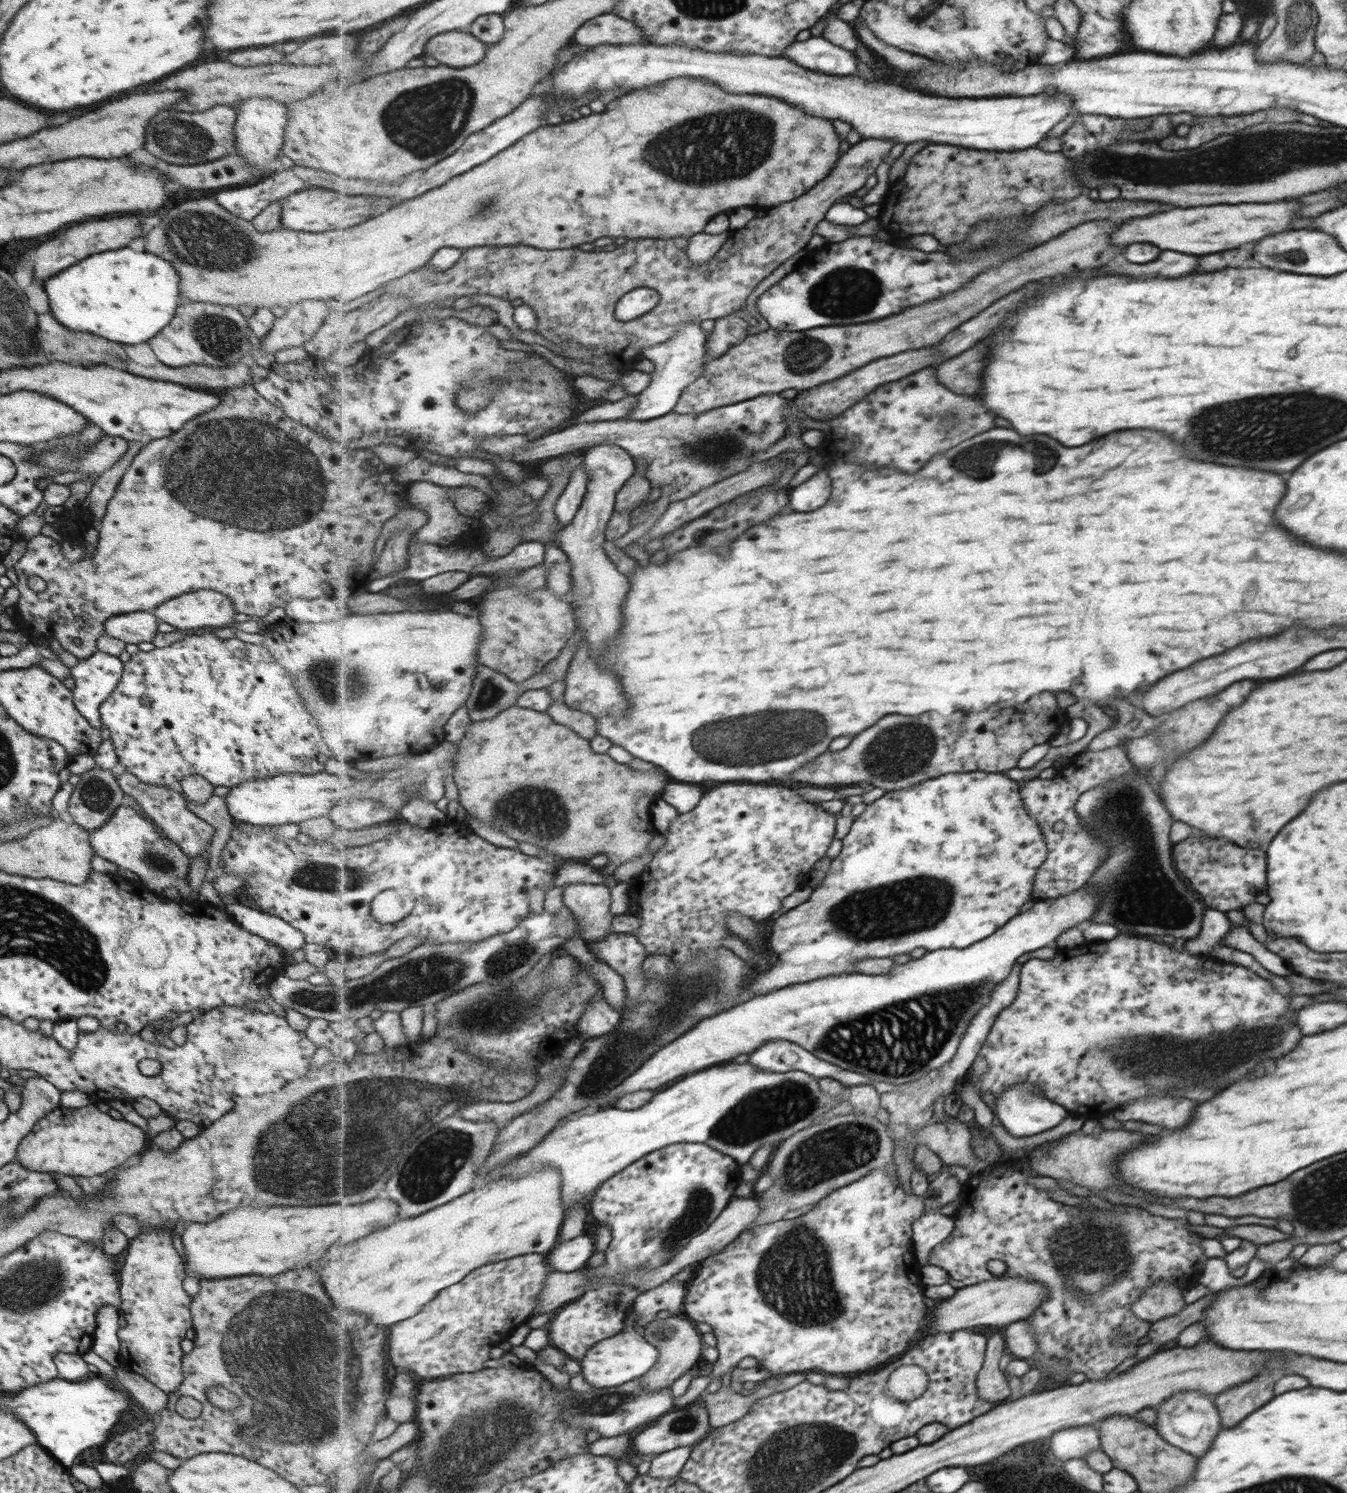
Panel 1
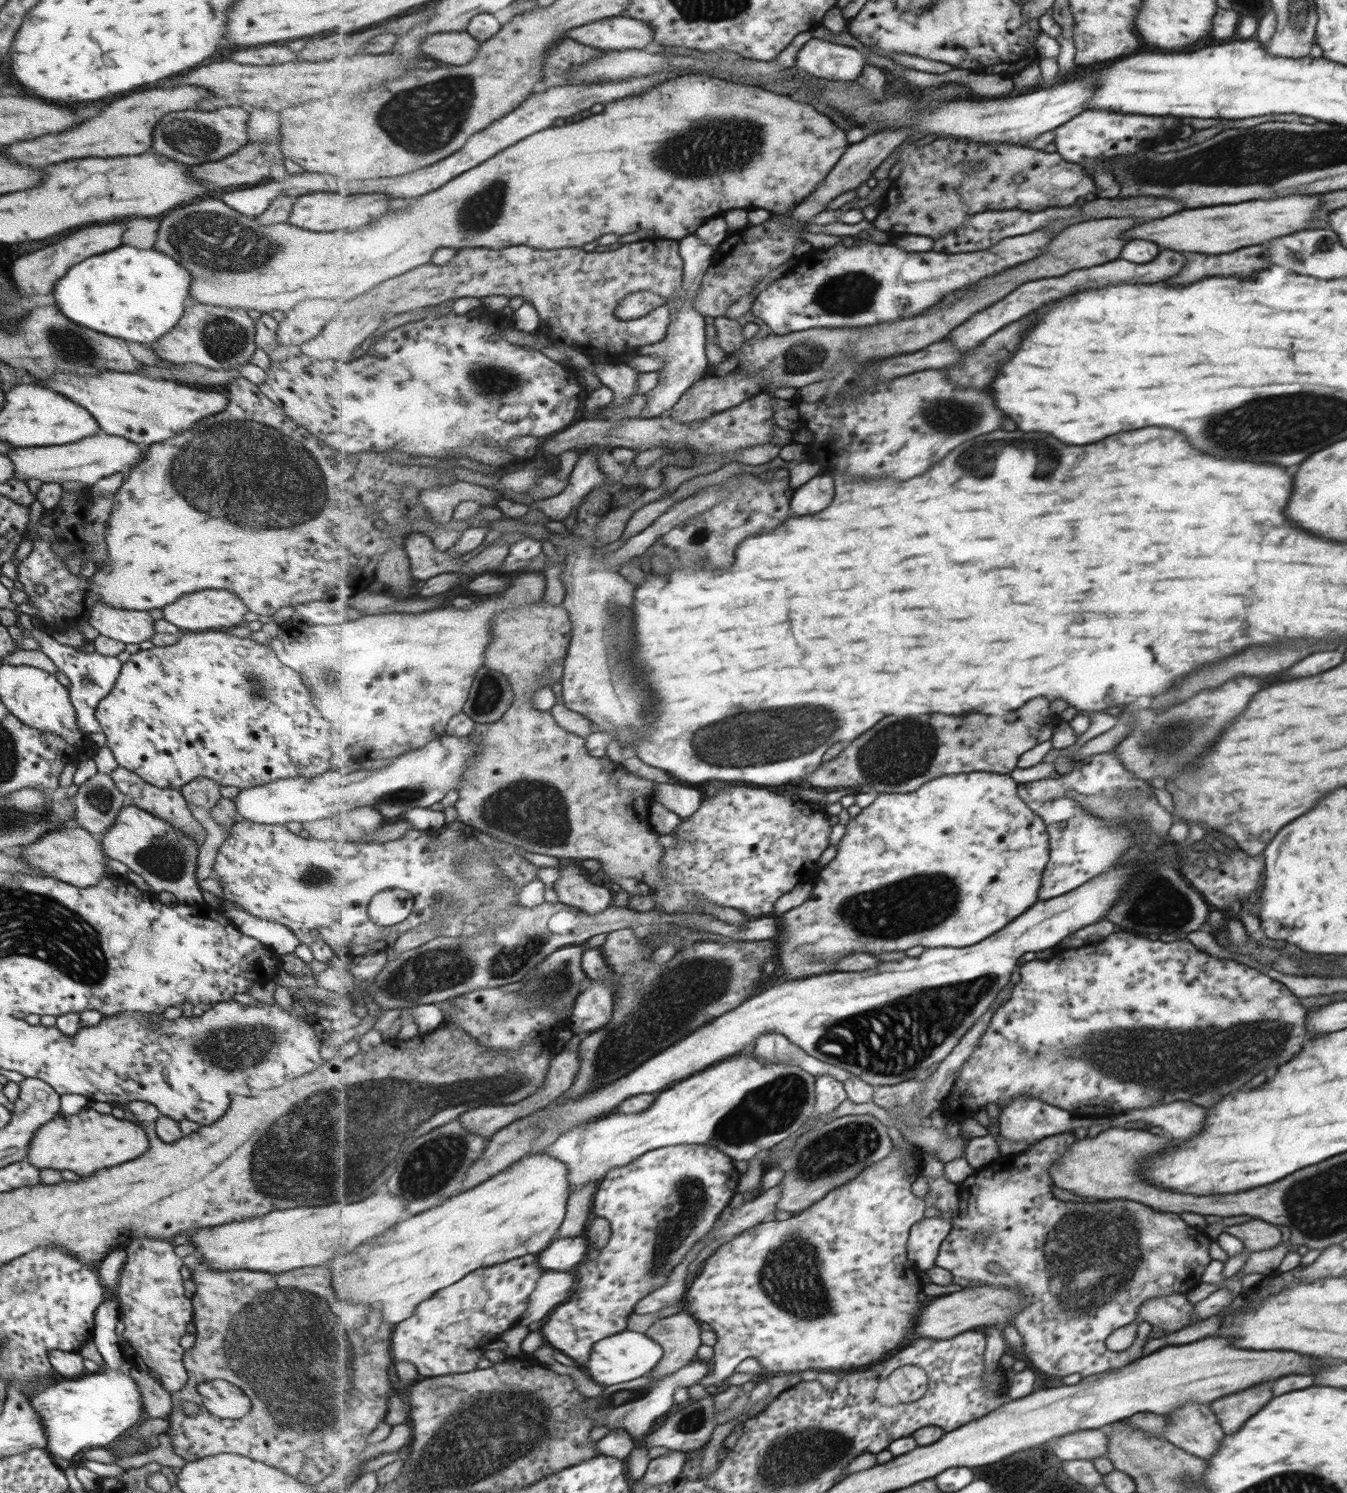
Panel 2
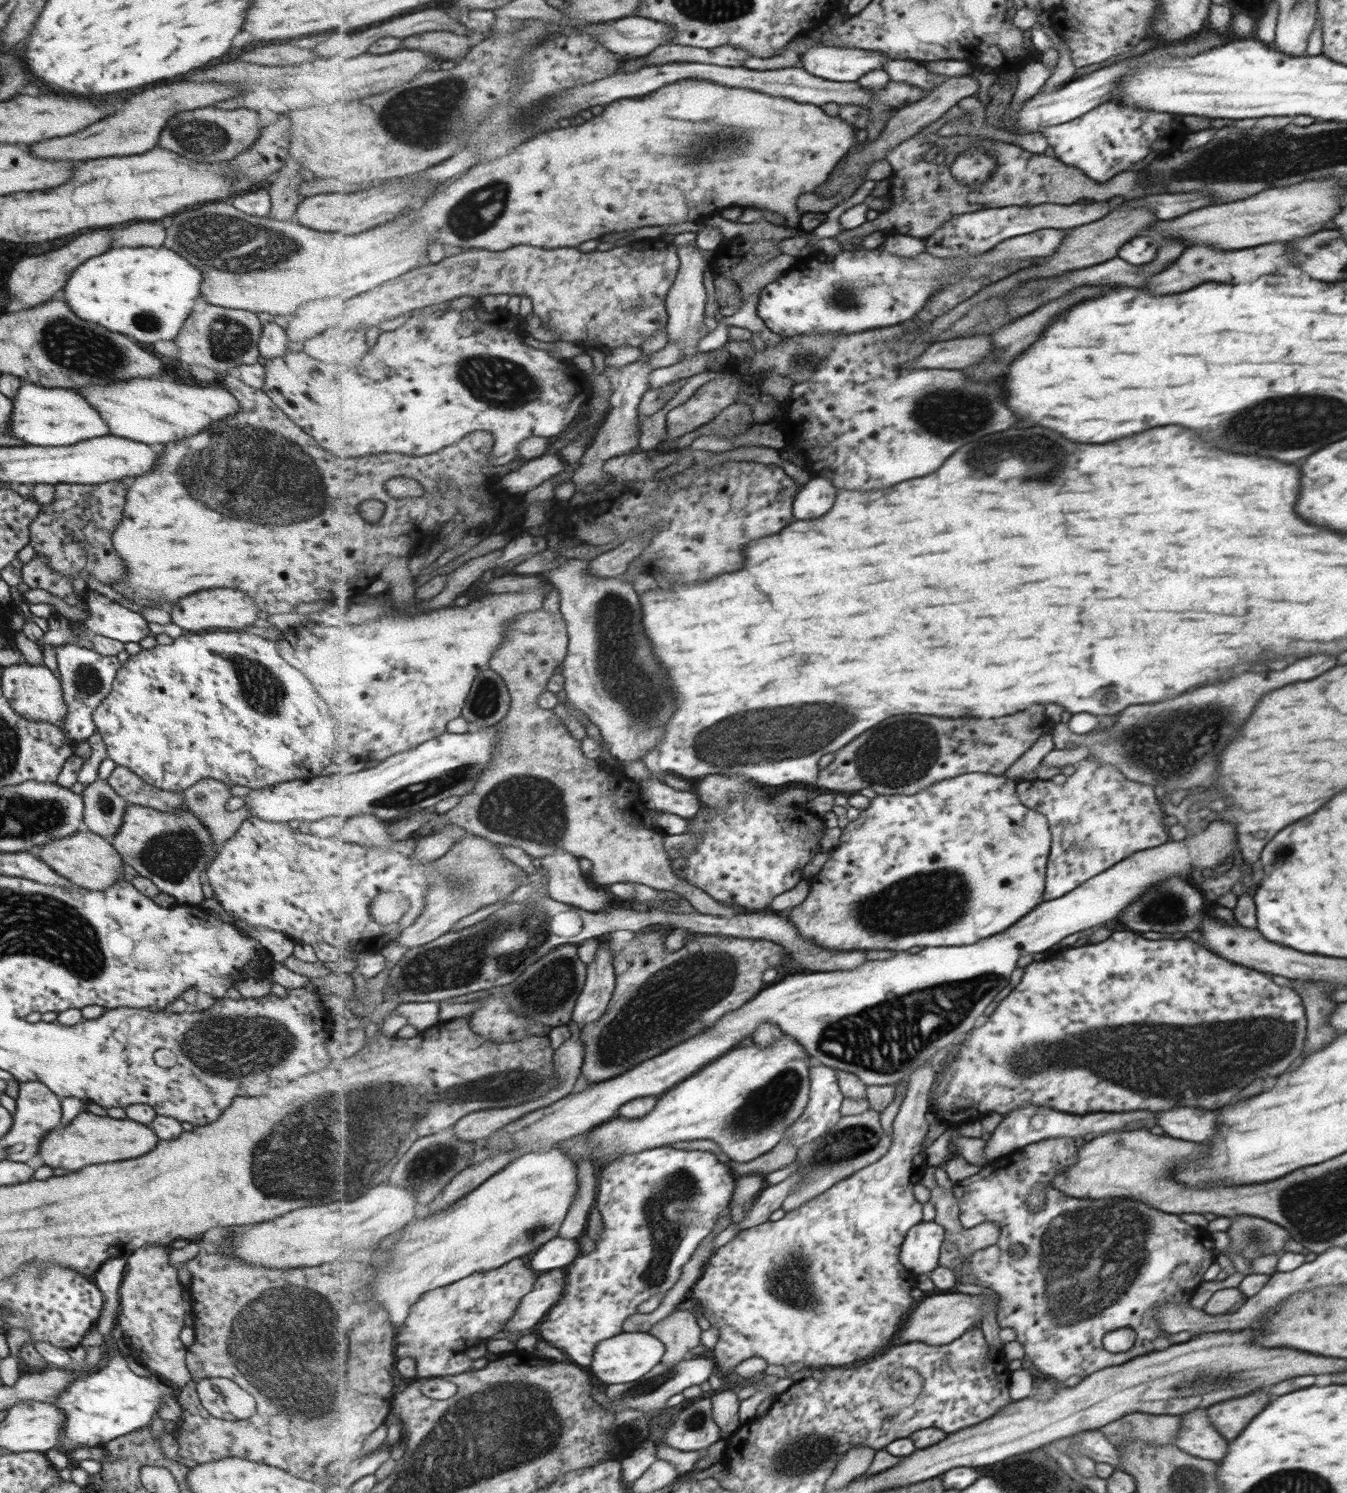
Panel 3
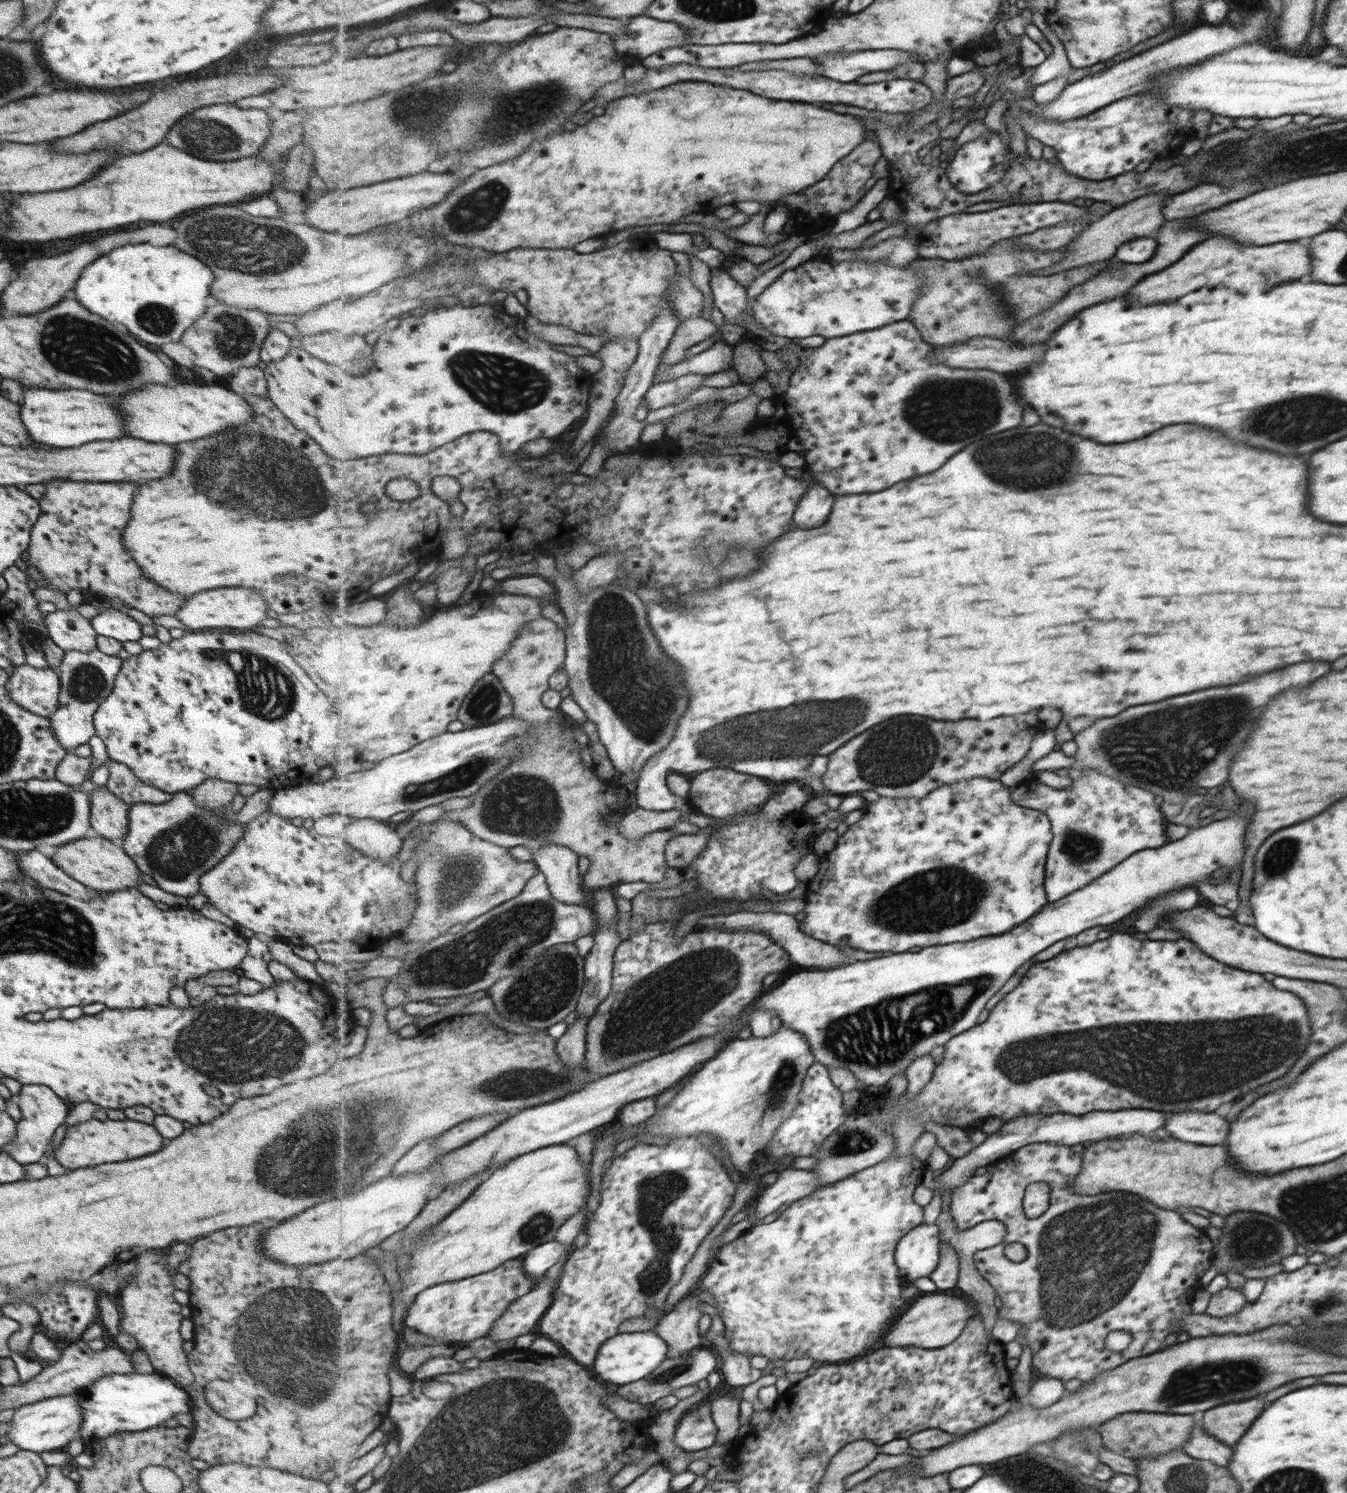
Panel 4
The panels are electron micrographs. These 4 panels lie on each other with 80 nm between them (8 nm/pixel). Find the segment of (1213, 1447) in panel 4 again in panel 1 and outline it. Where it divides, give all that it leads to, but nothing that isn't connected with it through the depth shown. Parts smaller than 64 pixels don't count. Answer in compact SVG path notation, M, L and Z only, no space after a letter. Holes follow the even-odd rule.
M1182 1392L1174 1396L1174 1400L1166 1400L1157 1411L1157 1432L1171 1445L1181 1448L1184 1452L1200 1458L1208 1452L1216 1434L1222 1430L1221 1413L1218 1411L1214 1396L1202 1392Z

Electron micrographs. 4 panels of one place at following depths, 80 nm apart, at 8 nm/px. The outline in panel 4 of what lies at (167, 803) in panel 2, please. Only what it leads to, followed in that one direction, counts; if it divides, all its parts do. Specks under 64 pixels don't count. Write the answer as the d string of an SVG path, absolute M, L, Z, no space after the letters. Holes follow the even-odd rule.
M108 757L104 762L108 767L107 789L120 800L131 806L136 803L164 804L171 794L142 782L125 764Z

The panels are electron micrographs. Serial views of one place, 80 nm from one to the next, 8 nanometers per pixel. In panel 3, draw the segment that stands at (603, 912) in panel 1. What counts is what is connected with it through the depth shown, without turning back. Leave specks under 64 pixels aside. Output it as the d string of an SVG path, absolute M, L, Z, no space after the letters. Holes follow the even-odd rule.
M556 852L544 857L543 866L548 870L551 881L549 892L553 900L589 911L600 913L609 908L612 894L592 888L584 876L581 858L570 852Z

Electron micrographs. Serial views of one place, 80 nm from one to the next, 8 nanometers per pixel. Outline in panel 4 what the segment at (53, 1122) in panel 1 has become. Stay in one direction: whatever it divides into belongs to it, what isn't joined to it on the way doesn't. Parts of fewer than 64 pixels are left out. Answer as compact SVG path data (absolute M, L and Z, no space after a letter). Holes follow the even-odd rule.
M94 1118L82 1123L68 1127L64 1141L54 1151L53 1144L51 1152L55 1153L58 1162L67 1169L76 1170L99 1164L122 1162L141 1158L148 1154L154 1154L162 1148L162 1136L156 1132L154 1125L134 1120L114 1121L106 1120L101 1122Z

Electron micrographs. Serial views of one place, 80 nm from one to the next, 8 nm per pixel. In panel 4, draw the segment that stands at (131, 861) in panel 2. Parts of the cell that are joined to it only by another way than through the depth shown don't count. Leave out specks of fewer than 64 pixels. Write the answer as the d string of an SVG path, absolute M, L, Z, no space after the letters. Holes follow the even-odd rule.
M178 791L171 794L171 799L169 801L166 801L164 804L152 804L152 803L136 803L129 807L129 831L127 832L127 835L124 839L122 839L123 846L122 850L126 852L127 856L130 856L132 860L134 860L134 863L136 863L136 866L138 866L138 870L142 872L142 874L146 874L150 877L152 877L156 883L158 884L158 887L160 887L162 890L165 890L166 892L171 892L172 894L177 894L180 896L185 896L186 898L192 897L195 894L200 893L200 878L208 871L212 871L214 869L215 864L220 863L224 857L228 856L230 852L232 852L232 849L234 849L234 846L236 846L236 843L242 839L243 834L245 833L245 824L236 823L233 818L237 815L237 812L235 812L233 809L231 809L232 804L228 804L228 807L226 807L223 810L223 814L225 814L223 817L219 817L216 813L213 813L212 811L209 811L208 809L205 809L204 807L201 807L200 805L197 805L195 803L195 798L190 794L189 791Z

